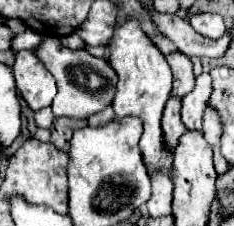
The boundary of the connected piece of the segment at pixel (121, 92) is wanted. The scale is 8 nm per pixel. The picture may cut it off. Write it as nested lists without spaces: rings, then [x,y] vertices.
[[[127,20],[125,24],[121,24],[111,42],[109,42],[109,62],[115,68],[117,76],[119,76],[119,84],[117,84],[117,96],[113,100],[113,110],[117,118],[125,118],[125,116],[137,116],[143,122],[143,136],[141,136],[141,154],[143,154],[143,162],[145,166],[159,170],[159,172],[167,172],[171,174],[173,170],[173,152],[163,146],[165,138],[163,138],[163,128],[161,128],[161,116],[163,116],[163,106],[169,100],[171,94],[171,84],[173,84],[173,76],[171,76],[171,68],[165,60],[165,56],[155,48],[155,44],[145,36],[145,32],[141,30],[137,20]]]

